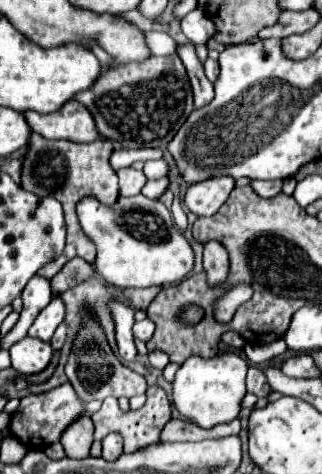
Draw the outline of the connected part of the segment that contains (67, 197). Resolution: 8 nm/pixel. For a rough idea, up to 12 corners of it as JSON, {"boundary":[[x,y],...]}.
{"boundary":[[30,138],[22,188],[64,206],[64,254],[50,280],[74,256],[96,256],[76,216],[82,196],[118,198],[112,144]]}

